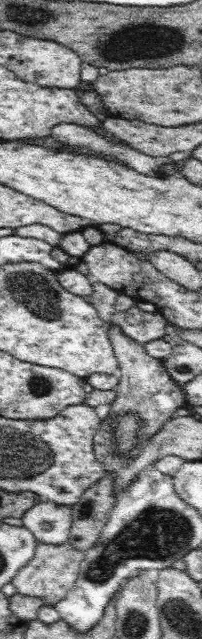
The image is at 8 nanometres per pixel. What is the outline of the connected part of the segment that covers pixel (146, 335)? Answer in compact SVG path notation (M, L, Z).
M135 304L124 311L124 316L124 322L118 322L120 329L136 343L166 338L165 328L169 322L162 313L146 312Z

